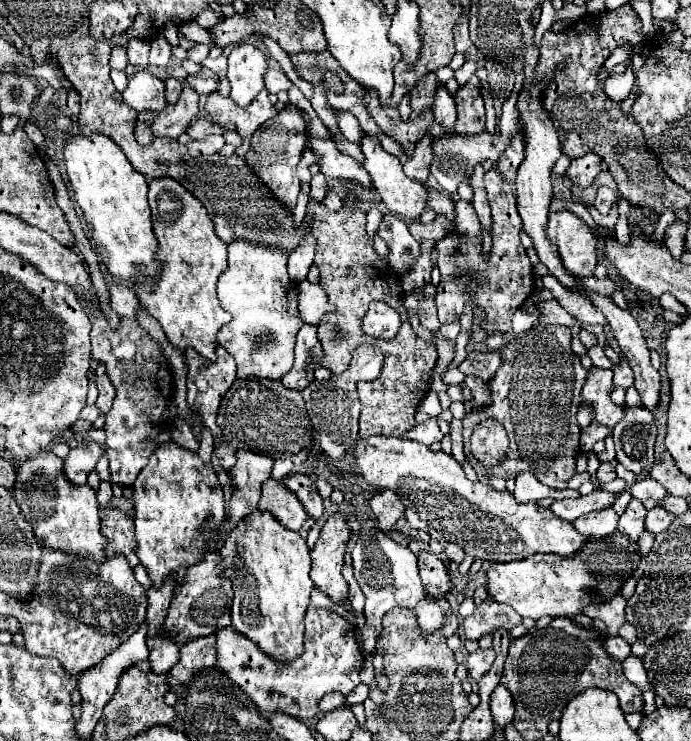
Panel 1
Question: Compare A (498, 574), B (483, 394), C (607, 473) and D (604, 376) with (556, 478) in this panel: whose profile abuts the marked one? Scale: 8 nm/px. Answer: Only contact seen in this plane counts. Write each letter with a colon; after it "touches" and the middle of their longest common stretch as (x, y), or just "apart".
A: apart
B: touches (490, 397)
C: apart
D: touches (581, 388)

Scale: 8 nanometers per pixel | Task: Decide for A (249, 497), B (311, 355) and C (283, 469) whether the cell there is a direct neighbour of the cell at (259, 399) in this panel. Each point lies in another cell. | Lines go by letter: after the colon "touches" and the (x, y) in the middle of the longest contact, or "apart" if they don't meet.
A: touches (249, 451)
B: touches (288, 387)
C: touches (286, 458)

